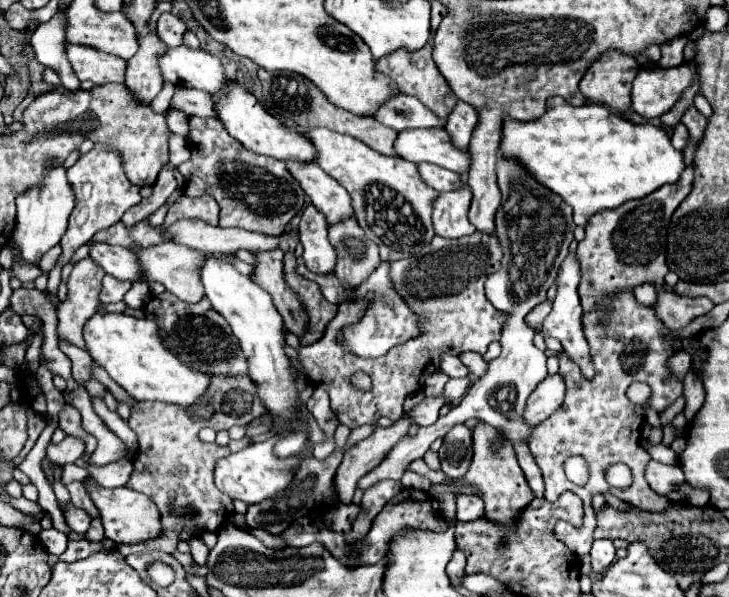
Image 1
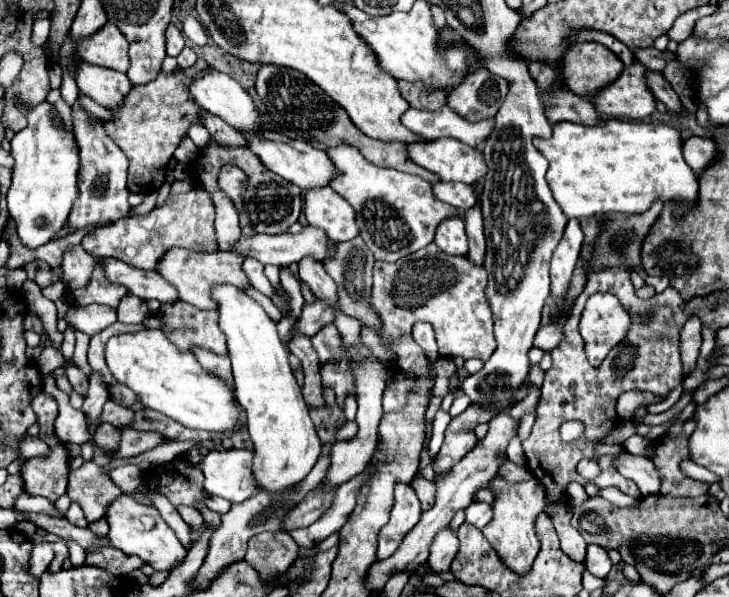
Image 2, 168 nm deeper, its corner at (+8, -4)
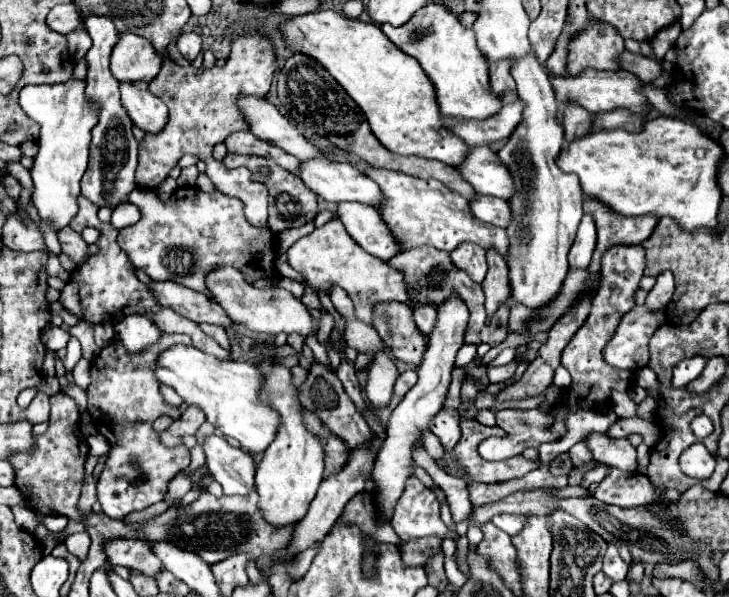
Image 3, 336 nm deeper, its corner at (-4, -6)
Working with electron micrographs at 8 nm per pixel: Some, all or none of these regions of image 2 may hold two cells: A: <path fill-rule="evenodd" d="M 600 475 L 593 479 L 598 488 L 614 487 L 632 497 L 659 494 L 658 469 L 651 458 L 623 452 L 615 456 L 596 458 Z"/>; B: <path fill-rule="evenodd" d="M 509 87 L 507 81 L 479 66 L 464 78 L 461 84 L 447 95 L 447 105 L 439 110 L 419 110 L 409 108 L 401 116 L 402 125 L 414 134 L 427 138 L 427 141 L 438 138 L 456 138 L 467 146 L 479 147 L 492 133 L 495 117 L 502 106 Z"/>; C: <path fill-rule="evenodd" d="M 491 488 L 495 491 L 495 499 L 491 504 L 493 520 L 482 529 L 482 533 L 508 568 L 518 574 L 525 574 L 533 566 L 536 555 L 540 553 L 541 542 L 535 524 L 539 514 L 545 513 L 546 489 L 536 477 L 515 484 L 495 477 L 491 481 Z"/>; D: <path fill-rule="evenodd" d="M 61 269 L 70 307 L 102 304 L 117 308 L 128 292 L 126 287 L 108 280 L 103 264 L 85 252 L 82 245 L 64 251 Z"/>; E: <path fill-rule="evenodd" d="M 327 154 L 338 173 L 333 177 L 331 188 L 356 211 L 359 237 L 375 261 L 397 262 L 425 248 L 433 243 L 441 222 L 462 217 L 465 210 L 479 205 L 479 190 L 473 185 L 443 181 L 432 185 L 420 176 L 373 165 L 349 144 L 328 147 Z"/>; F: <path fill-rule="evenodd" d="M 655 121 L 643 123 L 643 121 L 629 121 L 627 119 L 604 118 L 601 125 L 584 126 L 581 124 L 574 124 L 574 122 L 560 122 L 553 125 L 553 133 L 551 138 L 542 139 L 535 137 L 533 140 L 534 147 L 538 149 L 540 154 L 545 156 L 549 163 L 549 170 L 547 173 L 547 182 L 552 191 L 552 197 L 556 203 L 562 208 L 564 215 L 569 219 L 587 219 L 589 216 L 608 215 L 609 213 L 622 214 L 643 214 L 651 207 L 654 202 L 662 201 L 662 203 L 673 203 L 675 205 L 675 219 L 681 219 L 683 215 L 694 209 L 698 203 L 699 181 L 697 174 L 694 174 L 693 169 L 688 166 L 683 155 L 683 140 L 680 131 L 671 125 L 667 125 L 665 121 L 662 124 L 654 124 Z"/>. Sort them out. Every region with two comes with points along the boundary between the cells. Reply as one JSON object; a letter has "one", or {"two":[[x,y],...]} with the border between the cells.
{"A":{"two":[[615,457],[614,467],[636,485],[641,496]]},"B":{"two":[[447,105],[470,121],[477,121],[486,117],[494,119]]},"C":"one","D":{"two":[[98,262],[84,285],[67,291]]},"E":{"two":[[433,185],[433,194],[438,199],[455,207],[461,213]]},"F":"one"}

